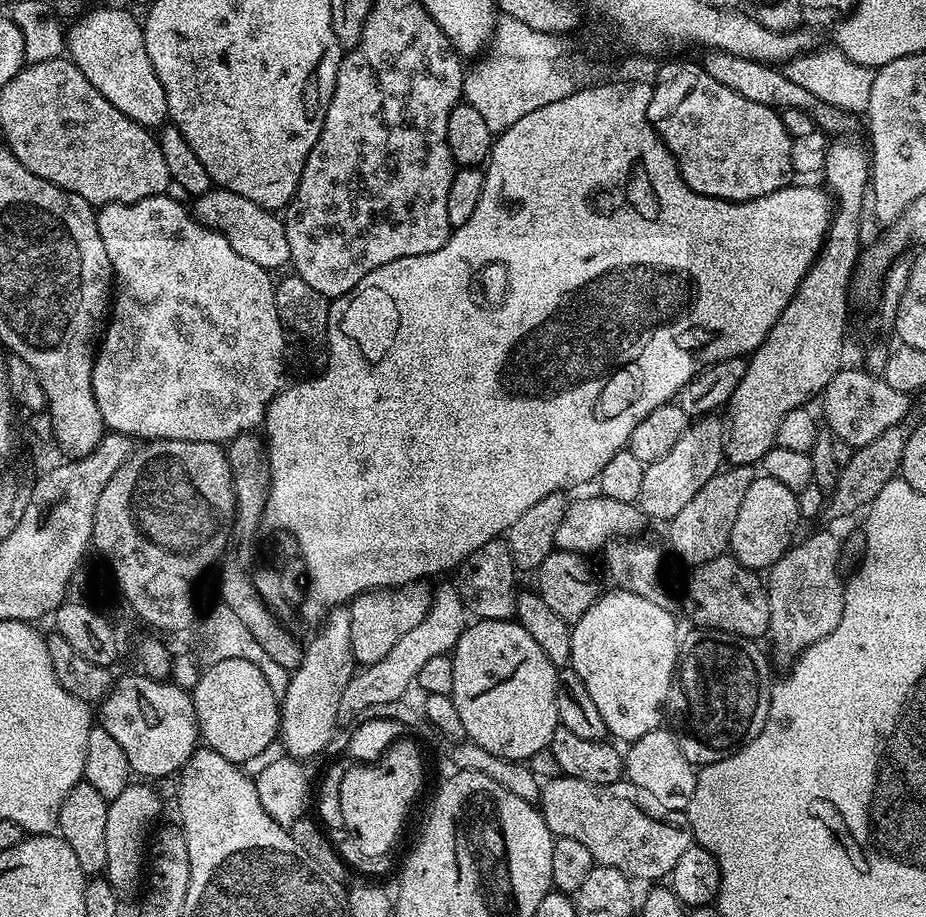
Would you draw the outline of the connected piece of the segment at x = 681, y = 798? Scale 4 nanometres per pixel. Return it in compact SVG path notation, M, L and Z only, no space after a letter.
M661 726L650 730L650 734L642 734L642 738L631 741L623 753L624 776L634 786L654 794L662 806L670 806L670 810L685 811L694 798L697 769L682 754L682 746L676 741L675 731Z

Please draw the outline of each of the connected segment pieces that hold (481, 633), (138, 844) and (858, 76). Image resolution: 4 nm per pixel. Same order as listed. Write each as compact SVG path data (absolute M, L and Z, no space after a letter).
M515 619L482 620L469 623L457 640L451 653L454 666L454 690L451 697L458 714L462 717L465 737L471 743L490 750L498 758L527 762L538 750L549 747L558 727L558 706L556 705L557 665L542 654L538 642L522 630Z
M129 782L126 790L122 790L122 794L118 794L118 798L111 800L108 805L108 813L106 814L106 862L108 863L106 879L116 892L117 897L120 898L132 896L136 891L138 891L137 893L141 891L142 869L146 864L146 841L153 831L152 823L160 816L160 796L148 784L151 783Z
M835 46L829 48L813 47L807 52L800 53L794 59L783 65L782 71L790 82L802 86L802 90L814 94L822 102L830 106L838 106L838 110L853 114L864 114L868 111L870 90L874 87L875 71L842 54L842 50Z

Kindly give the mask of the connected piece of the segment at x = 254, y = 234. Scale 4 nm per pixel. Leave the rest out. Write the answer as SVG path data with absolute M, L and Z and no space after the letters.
M212 187L210 191L195 197L190 211L199 224L213 228L242 258L250 258L250 262L258 262L258 266L269 270L277 270L290 261L290 241L286 238L284 221L275 211L250 202L250 198L242 198L242 194L234 194L234 190Z

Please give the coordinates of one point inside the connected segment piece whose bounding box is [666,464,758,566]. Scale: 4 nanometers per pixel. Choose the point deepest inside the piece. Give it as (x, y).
(700, 532)

